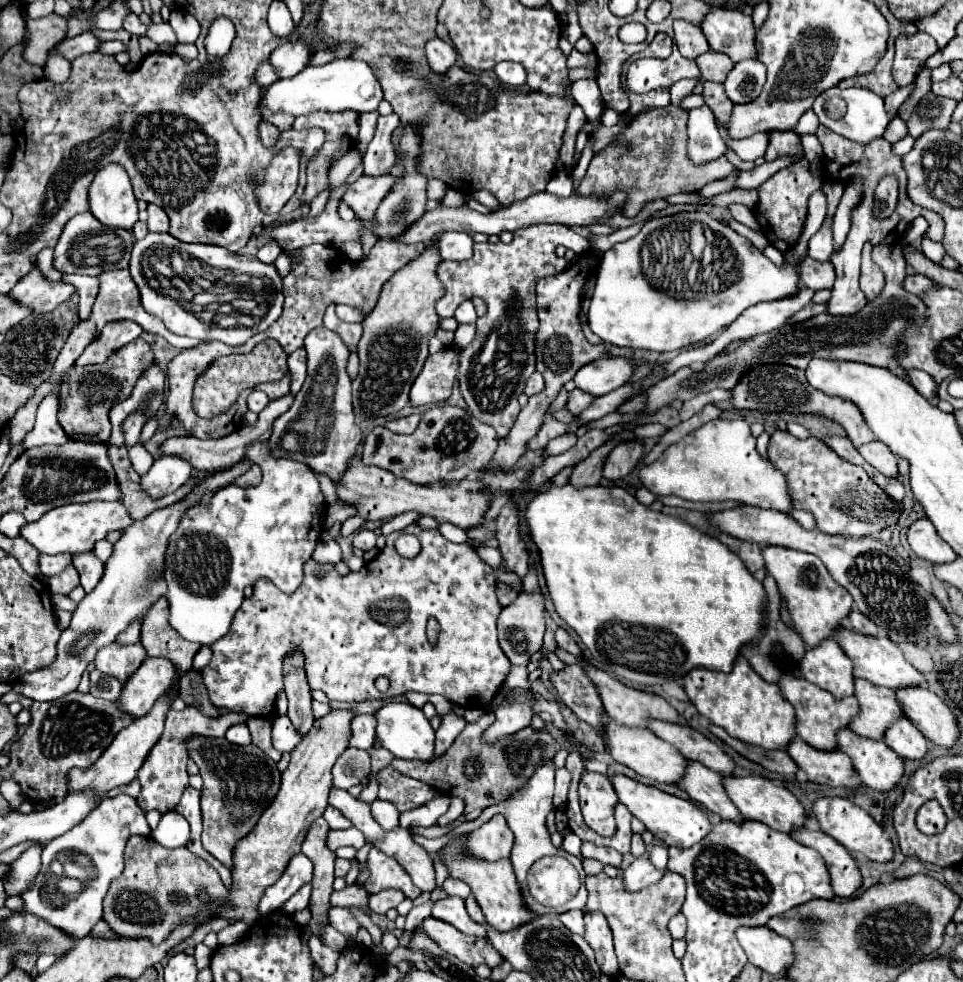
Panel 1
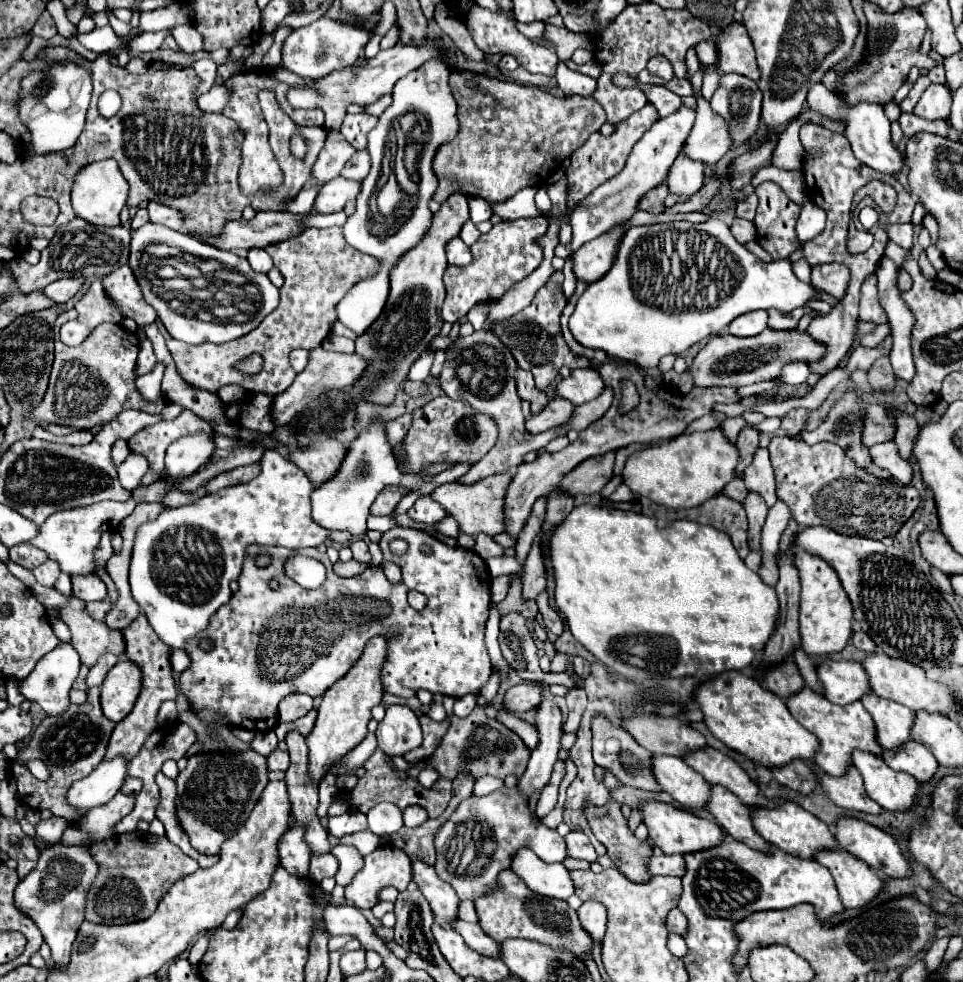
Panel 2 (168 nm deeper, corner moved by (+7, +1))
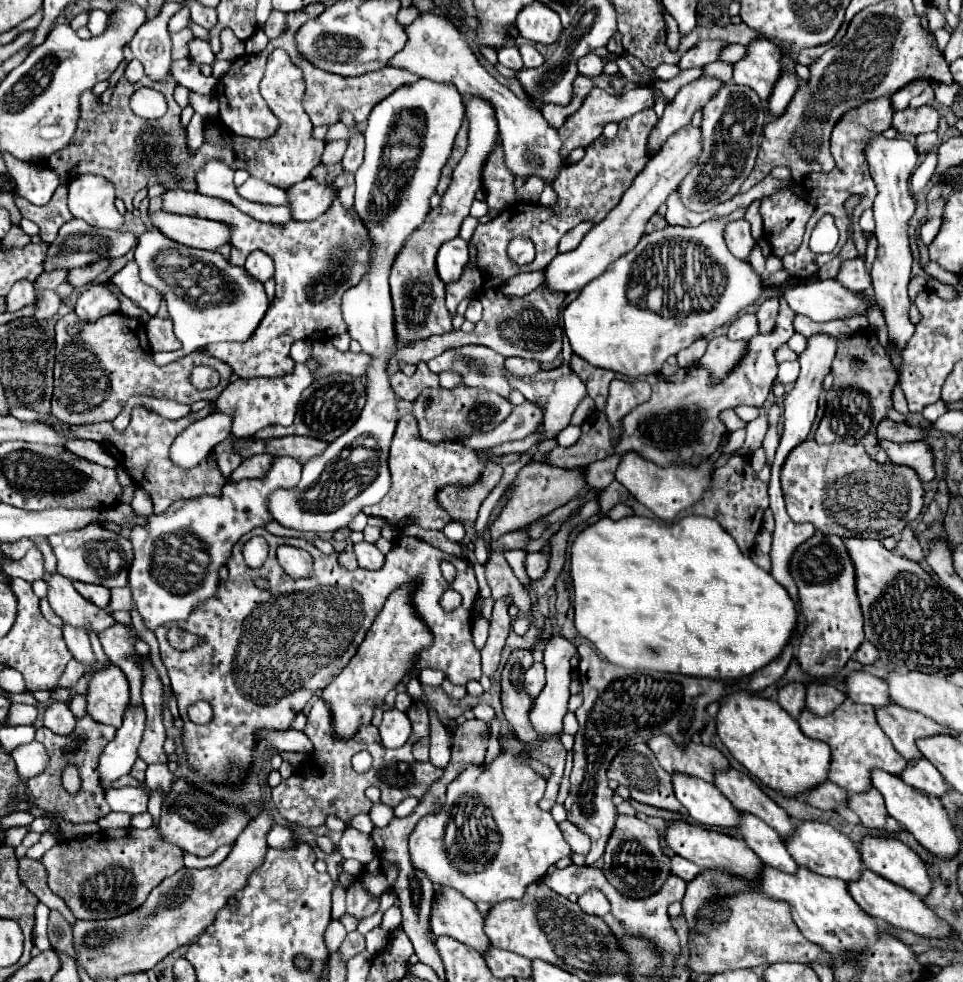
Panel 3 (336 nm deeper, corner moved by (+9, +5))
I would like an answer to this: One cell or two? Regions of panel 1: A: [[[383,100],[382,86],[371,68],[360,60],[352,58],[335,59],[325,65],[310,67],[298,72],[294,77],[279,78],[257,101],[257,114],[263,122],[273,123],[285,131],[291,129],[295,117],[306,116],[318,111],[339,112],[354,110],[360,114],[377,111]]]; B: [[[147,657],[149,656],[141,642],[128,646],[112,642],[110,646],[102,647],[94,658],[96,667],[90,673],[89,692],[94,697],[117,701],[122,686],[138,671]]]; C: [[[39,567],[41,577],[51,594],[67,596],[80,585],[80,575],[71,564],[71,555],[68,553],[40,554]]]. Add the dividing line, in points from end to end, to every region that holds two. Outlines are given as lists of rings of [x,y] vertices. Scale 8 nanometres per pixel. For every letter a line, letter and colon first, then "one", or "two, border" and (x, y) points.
A: two, border (294, 117), (287, 113), (265, 112), (261, 118)
B: two, border (95, 669), (97, 668), (113, 676), (122, 685)
C: two, border (71, 564), (59, 574), (44, 578)

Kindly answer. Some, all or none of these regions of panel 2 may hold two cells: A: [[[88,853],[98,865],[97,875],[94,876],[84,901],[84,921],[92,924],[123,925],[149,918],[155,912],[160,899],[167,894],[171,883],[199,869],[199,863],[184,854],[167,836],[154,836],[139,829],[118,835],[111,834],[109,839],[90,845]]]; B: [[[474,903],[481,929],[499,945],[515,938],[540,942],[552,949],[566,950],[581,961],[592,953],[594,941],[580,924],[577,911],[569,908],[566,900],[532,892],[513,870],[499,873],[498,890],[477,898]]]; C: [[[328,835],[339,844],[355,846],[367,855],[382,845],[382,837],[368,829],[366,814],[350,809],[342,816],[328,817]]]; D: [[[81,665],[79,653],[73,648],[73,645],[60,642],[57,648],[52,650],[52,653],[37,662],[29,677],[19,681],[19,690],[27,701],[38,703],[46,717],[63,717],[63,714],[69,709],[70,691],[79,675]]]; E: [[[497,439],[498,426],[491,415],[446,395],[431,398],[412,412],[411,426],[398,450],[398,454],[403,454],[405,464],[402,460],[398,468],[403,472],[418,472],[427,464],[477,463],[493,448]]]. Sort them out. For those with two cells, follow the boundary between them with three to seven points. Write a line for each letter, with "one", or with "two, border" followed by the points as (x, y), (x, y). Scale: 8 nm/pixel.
A: one
B: one
C: two, border (367, 829), (365, 828), (342, 836), (336, 841)
D: one
E: one

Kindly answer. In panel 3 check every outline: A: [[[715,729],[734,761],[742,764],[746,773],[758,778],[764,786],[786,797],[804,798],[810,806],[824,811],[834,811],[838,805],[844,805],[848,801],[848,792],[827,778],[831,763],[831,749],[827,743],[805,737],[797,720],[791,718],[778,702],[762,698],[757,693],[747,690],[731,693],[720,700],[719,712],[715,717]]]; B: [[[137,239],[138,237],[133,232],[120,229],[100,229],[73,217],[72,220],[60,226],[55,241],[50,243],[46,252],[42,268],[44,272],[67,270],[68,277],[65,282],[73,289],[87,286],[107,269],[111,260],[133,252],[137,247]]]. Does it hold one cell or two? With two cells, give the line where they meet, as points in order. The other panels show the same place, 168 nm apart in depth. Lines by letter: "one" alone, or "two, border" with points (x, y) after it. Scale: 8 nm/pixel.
A: two, border (827, 779), (808, 790), (803, 797)
B: two, border (109, 261), (106, 258), (101, 258), (68, 271)

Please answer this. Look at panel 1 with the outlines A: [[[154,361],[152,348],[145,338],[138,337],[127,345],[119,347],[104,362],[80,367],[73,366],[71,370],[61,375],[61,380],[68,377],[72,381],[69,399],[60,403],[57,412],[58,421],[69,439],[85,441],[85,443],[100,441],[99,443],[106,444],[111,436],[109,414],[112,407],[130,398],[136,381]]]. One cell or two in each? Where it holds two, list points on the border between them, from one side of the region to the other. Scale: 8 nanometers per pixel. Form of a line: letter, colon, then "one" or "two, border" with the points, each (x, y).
A: one

